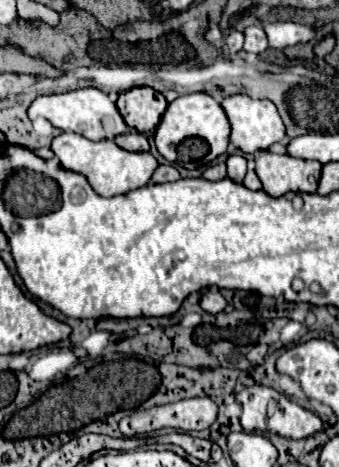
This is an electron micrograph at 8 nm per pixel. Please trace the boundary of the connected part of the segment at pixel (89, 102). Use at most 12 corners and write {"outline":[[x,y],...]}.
{"outline":[[94,87],[42,95],[30,119],[92,141],[128,131],[116,103]]}

